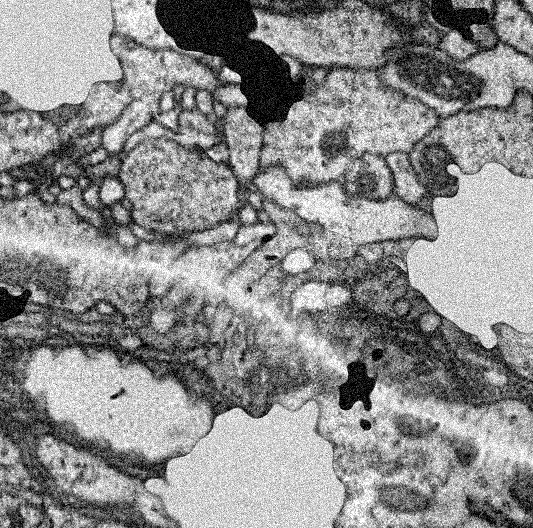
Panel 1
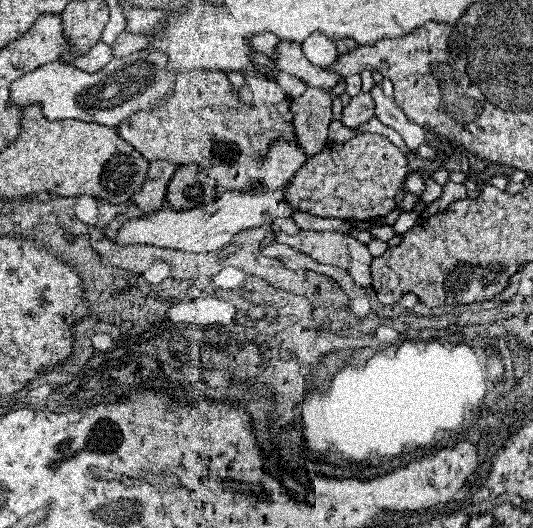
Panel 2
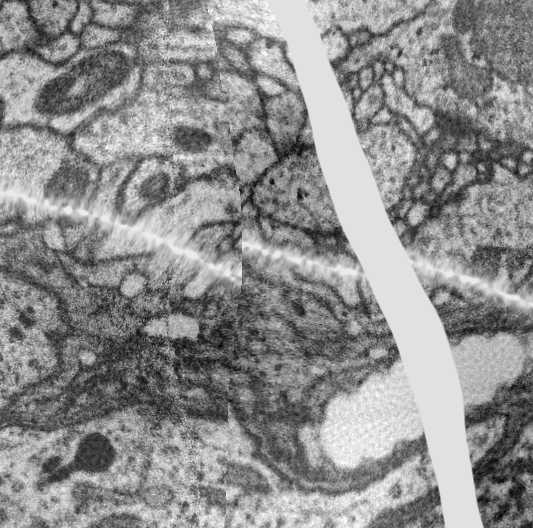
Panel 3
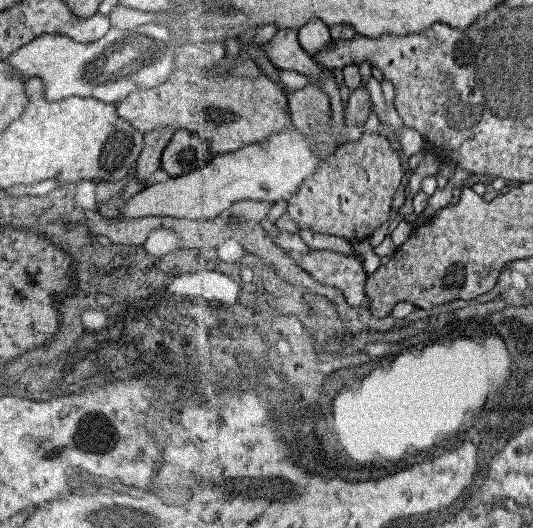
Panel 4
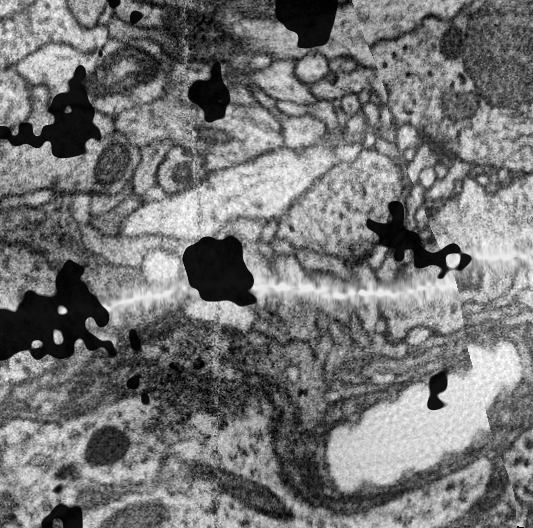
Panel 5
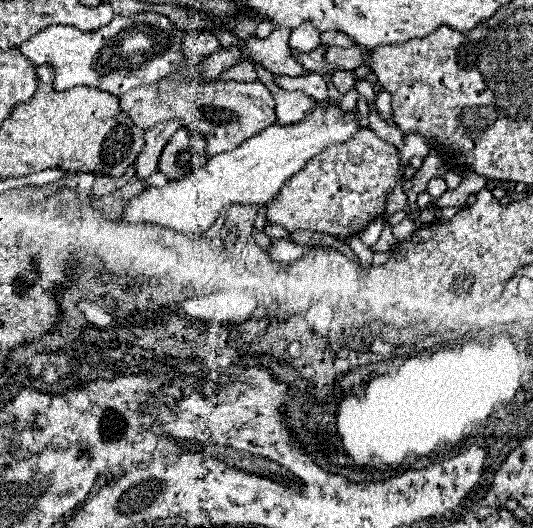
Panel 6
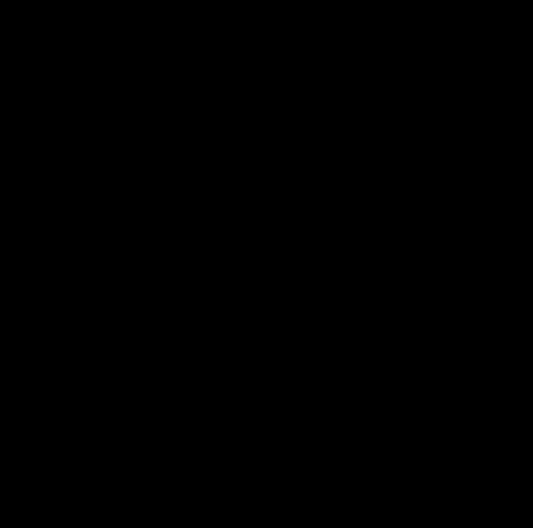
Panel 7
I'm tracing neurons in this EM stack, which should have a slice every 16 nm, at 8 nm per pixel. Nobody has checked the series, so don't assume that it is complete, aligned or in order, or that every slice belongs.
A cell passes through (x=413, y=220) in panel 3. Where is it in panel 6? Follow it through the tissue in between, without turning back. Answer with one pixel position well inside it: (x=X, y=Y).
(x=402, y=232)

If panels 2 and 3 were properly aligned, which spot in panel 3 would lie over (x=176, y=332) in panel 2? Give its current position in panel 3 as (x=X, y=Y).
(x=153, y=349)

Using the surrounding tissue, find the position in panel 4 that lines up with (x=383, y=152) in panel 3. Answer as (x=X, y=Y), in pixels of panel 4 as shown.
(x=375, y=168)

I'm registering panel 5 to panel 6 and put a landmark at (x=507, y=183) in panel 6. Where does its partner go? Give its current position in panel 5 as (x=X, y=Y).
(x=490, y=171)

